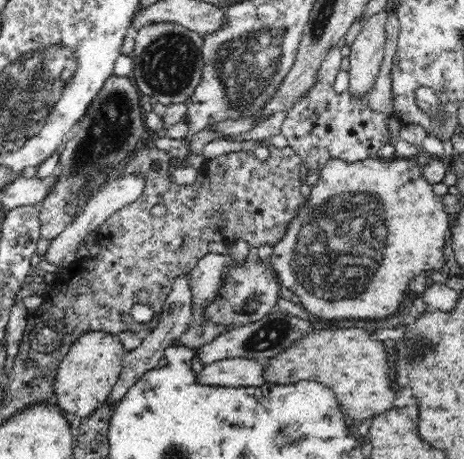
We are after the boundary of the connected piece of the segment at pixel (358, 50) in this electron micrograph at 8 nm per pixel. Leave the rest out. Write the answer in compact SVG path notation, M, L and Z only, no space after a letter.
M384 10L370 16L367 22L363 24L352 46L349 47L350 56L345 67L347 67L347 72L350 73L350 88L348 91L353 96L367 96L370 90L374 88L385 54L386 33L384 32L386 32L387 16L388 13Z

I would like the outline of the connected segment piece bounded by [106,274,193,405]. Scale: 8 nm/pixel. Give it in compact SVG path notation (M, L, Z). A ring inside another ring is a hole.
M176 276L174 284L170 292L167 294L166 300L163 302L162 314L159 318L159 324L147 336L143 336L143 341L138 348L126 351L123 360L122 372L114 387L108 396L106 403L110 405L118 404L119 400L146 374L148 371L158 368L158 362L166 356L167 348L172 344L172 340L178 340L181 334L184 334L189 328L193 320L192 317L192 293L188 283L189 276Z

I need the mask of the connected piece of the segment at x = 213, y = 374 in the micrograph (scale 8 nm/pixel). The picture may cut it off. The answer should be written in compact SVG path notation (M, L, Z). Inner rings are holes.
M245 358L217 360L196 374L196 380L198 383L219 387L263 385L267 382L264 381L262 370L264 364L261 360Z

